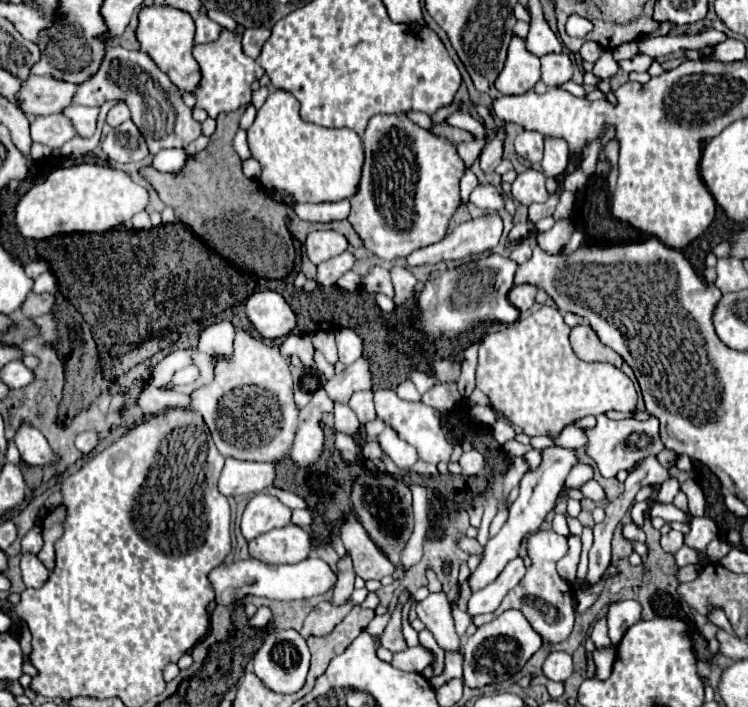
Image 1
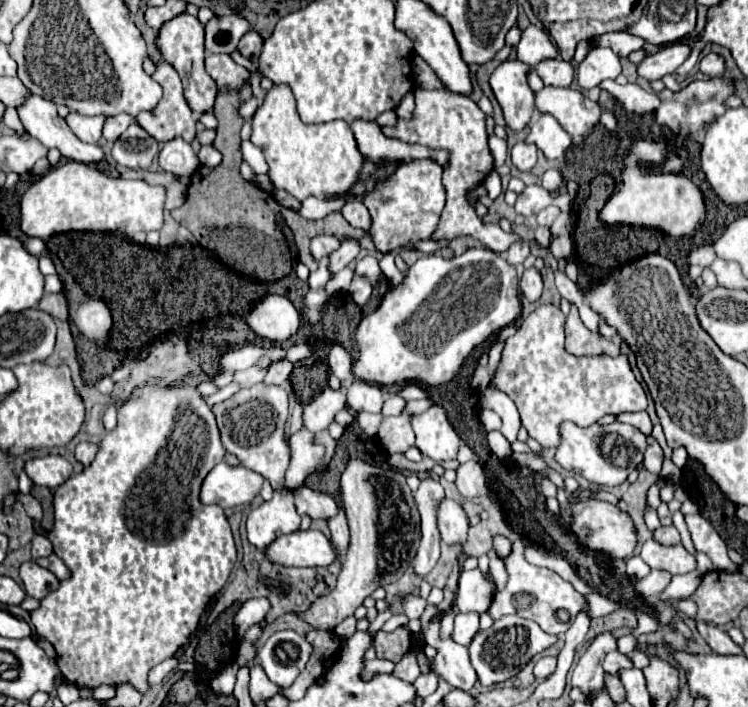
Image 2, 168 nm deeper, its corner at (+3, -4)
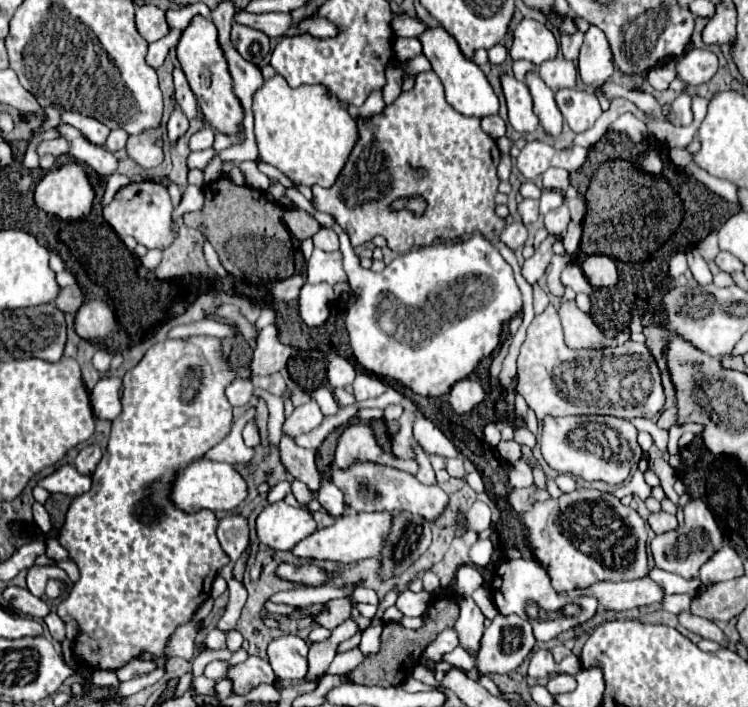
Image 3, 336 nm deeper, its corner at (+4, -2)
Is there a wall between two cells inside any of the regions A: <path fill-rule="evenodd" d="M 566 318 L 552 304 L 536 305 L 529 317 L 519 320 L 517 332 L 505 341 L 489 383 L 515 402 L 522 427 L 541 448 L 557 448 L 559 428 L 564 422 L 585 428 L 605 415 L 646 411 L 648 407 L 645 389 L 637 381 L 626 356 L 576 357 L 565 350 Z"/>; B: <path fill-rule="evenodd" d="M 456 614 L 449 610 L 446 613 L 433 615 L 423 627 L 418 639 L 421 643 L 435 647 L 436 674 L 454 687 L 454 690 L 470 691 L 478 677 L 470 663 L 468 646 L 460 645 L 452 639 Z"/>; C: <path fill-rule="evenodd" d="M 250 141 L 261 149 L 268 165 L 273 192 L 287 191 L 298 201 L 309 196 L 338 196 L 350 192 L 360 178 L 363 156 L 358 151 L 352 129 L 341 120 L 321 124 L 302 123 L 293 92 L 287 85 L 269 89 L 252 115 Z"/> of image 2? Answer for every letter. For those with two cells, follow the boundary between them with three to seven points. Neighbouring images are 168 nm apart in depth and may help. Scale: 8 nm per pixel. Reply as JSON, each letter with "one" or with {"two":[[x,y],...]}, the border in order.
{"A":"one","B":{"two":[[440,614],[439,632],[445,637],[451,636]]},"C":"one"}

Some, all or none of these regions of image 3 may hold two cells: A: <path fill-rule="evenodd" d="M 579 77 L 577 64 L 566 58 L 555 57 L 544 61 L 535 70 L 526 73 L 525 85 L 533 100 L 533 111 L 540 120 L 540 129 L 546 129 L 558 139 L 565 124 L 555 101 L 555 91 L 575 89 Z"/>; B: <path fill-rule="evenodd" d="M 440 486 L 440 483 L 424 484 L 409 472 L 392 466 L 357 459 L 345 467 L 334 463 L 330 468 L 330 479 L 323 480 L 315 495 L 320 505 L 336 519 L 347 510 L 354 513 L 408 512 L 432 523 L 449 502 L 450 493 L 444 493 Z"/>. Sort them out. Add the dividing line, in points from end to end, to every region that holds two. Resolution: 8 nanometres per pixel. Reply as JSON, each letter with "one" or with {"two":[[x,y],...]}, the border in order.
{"A":{"two":[[536,69],[537,75],[554,92]]},"B":{"two":[[331,479],[343,496],[343,503],[347,509]]}}

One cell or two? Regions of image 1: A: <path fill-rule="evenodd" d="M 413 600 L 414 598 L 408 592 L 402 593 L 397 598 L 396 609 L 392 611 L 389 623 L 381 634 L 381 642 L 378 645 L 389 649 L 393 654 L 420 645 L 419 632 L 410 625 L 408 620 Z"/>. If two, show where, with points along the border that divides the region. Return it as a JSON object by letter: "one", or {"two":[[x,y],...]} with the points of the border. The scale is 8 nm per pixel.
{"A":{"two":[[411,596],[401,607],[401,634],[408,647]]}}

